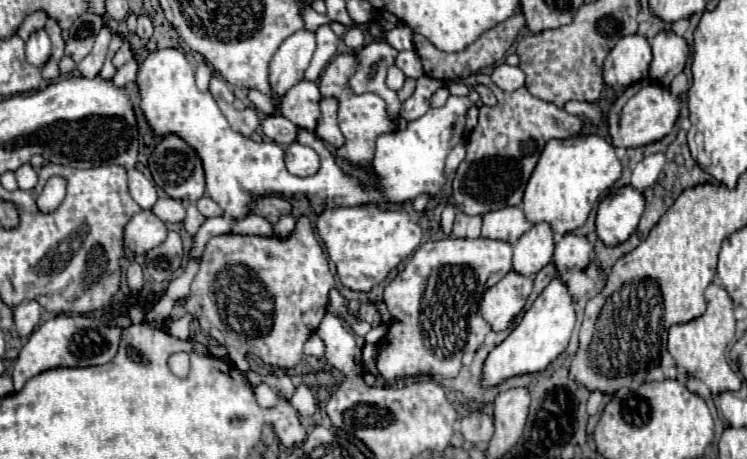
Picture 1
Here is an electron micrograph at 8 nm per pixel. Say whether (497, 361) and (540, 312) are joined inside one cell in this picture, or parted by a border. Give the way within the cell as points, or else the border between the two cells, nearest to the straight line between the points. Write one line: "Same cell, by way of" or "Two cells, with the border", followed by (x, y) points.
Same cell, by way of (506, 348), (533, 346)

